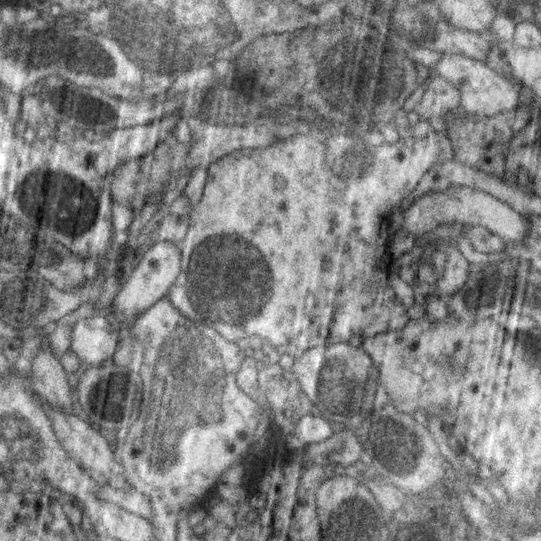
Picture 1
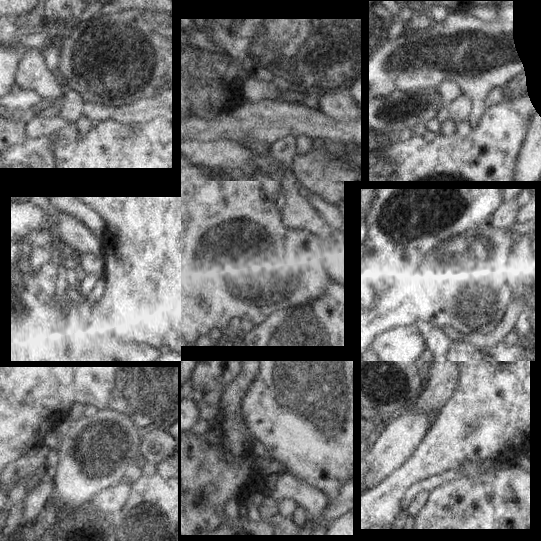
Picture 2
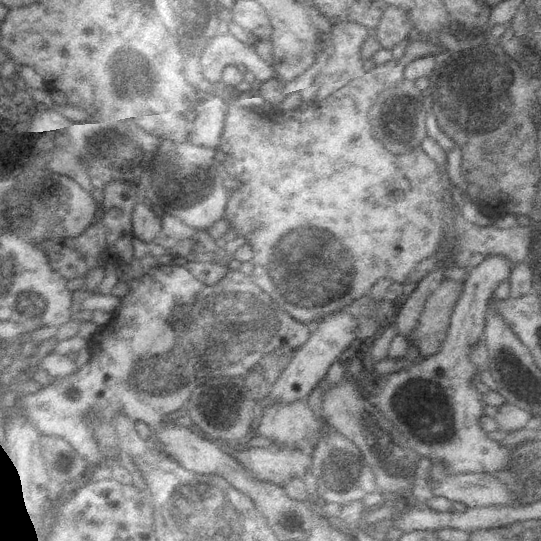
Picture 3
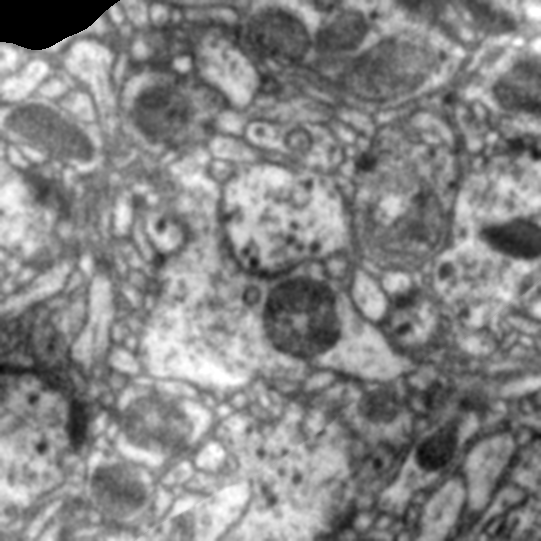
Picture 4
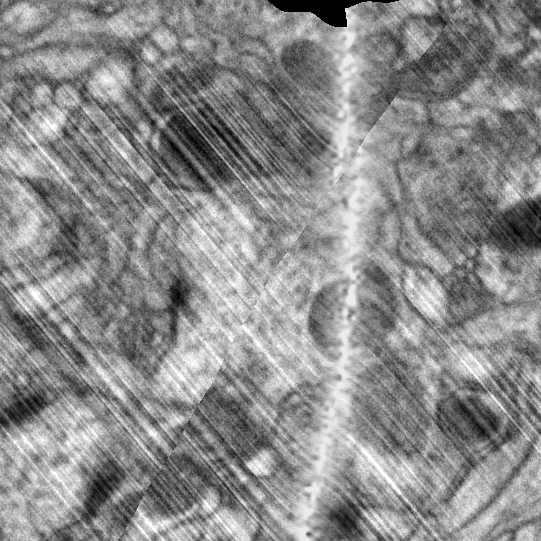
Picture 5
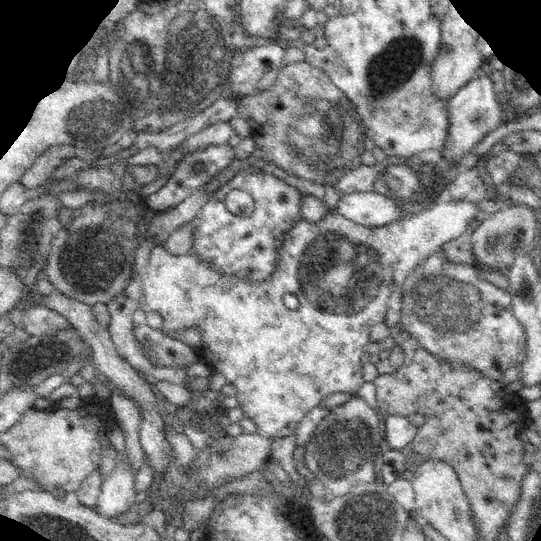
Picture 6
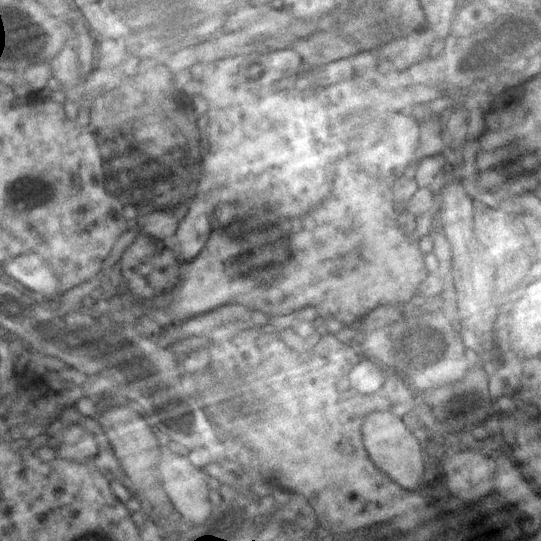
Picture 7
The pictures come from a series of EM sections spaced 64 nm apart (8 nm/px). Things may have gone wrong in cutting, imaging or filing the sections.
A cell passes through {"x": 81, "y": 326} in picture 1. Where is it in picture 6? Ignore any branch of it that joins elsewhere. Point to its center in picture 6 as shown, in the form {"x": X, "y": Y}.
{"x": 283, "y": 363}

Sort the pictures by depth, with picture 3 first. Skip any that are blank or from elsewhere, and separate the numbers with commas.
3, 1, 2, 5, 6, 4, 7

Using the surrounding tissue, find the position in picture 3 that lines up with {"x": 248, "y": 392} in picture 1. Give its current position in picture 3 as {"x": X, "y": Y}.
{"x": 195, "y": 272}

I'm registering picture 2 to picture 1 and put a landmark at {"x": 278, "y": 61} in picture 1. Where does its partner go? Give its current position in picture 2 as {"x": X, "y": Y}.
{"x": 209, "y": 77}

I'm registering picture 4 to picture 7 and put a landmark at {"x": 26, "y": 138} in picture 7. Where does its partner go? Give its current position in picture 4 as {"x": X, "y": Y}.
{"x": 525, "y": 188}

